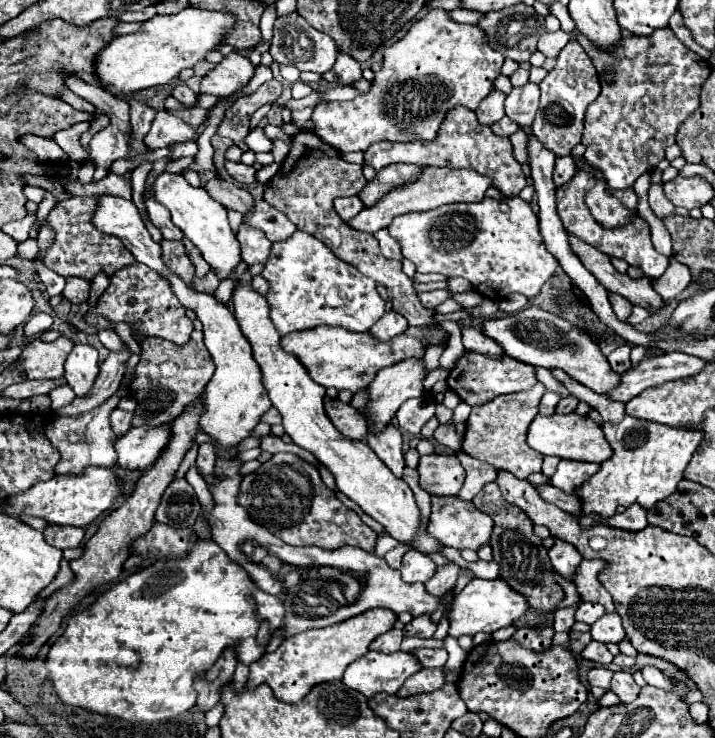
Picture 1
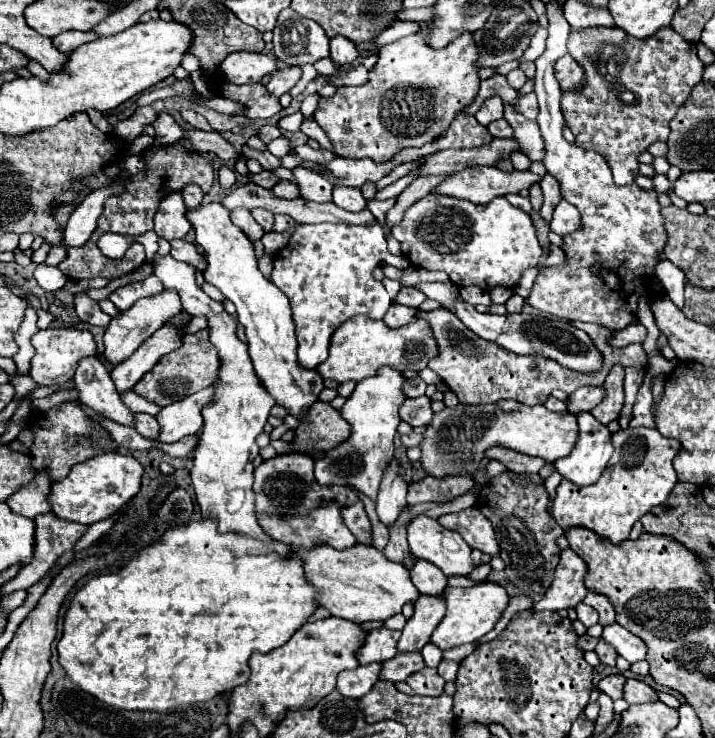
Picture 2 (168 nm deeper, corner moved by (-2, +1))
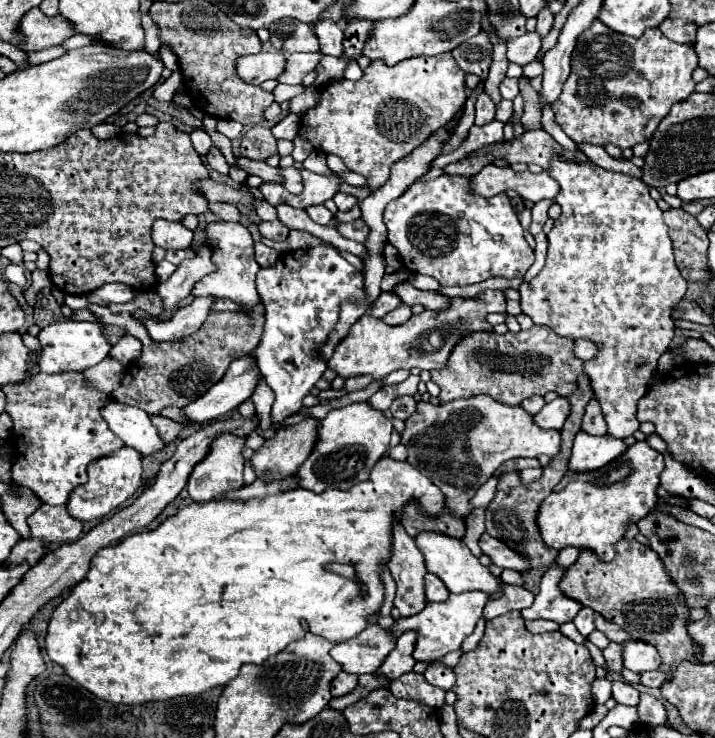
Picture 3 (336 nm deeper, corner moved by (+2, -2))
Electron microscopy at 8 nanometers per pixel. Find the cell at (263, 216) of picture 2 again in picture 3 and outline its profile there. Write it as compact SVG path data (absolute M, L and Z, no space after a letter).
M274 220L274 222L260 222L260 234L268 240L284 242L288 238L290 230L280 220Z

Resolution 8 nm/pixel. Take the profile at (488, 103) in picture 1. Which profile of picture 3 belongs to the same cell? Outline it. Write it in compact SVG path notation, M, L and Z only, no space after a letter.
M480 92L476 98L476 126L484 126L486 122L492 122L496 116L496 106L492 98L488 98L486 92Z

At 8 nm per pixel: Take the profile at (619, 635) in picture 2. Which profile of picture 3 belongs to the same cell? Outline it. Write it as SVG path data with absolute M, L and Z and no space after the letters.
M624 642L624 666L632 672L658 670L662 666L660 654L652 644L646 642Z

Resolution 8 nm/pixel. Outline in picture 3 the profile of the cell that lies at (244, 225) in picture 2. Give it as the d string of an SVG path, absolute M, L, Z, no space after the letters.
M210 202L208 210L214 212L220 220L228 220L228 222L238 222L240 220L240 212L238 212L238 208L234 204L216 204L216 202Z

